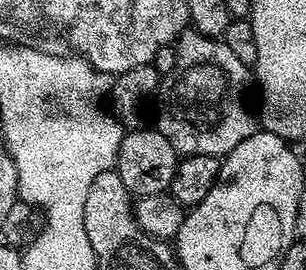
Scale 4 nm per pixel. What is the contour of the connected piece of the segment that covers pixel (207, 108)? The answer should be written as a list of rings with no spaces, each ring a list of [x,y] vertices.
[[[185,31],[180,34],[175,42],[176,66],[163,78],[158,90],[158,102],[160,106],[156,109],[156,121],[154,128],[170,143],[177,151],[177,154],[193,157],[194,155],[210,155],[221,159],[228,156],[242,139],[258,132],[258,121],[254,116],[254,109],[247,105],[248,88],[253,88],[254,73],[242,59],[238,59],[226,47],[223,39],[207,37],[195,31]]]

